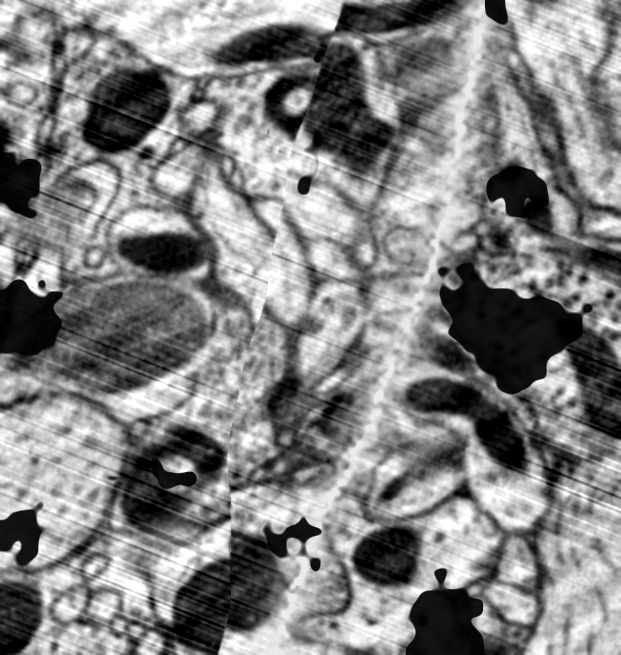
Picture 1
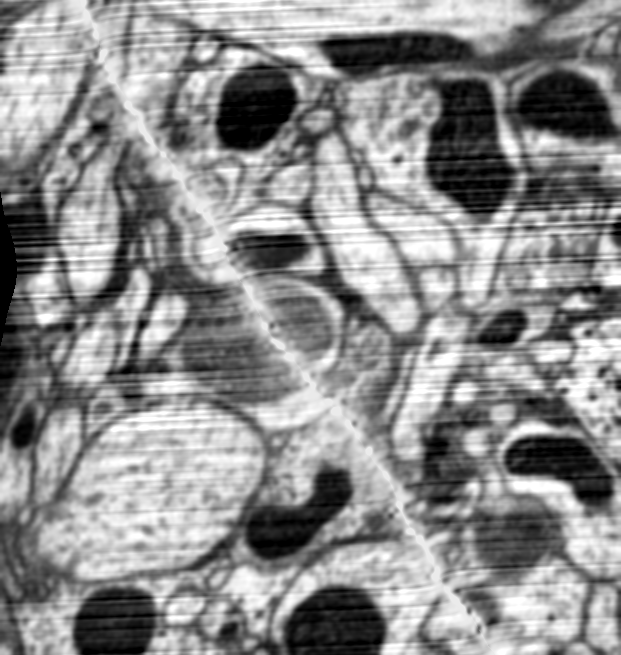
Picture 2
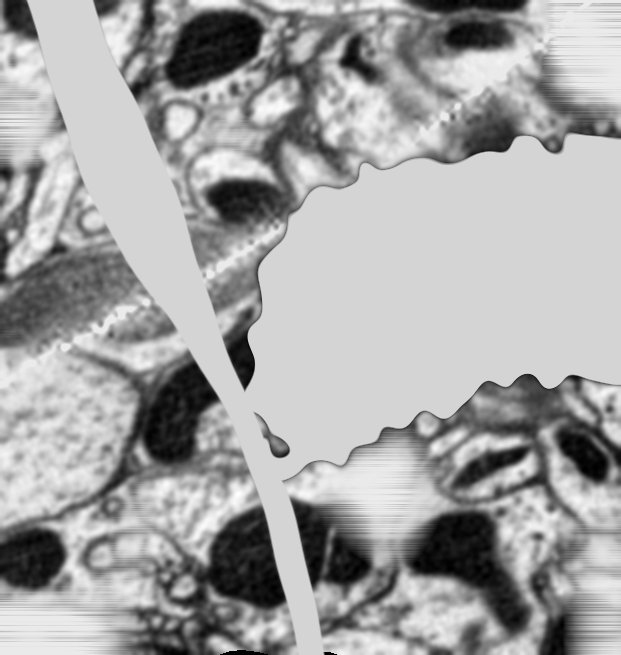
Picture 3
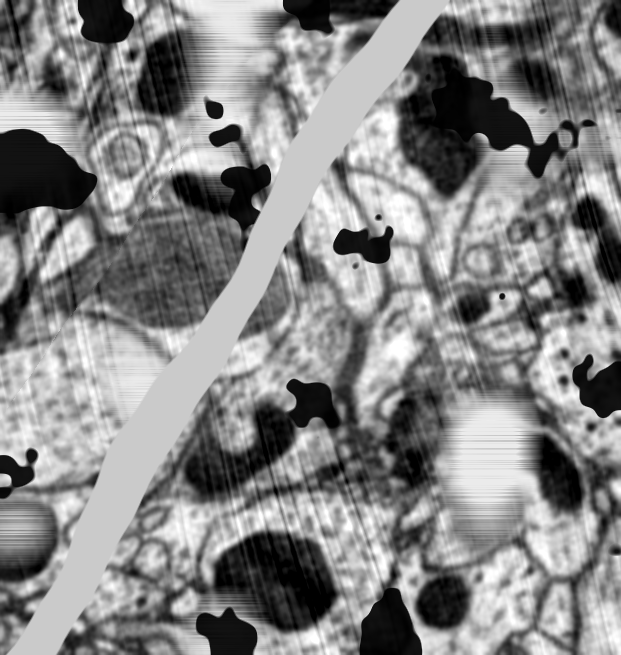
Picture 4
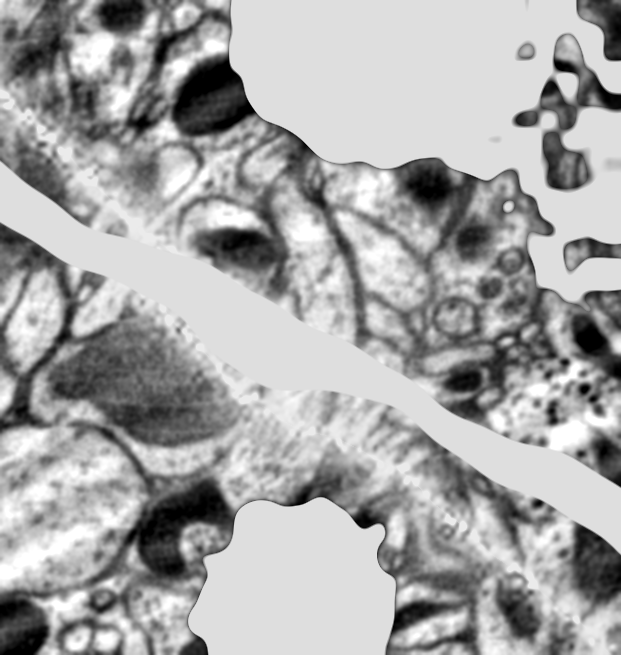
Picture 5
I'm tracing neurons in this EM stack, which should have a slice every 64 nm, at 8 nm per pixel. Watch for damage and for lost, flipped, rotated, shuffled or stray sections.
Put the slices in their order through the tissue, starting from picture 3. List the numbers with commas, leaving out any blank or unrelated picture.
3, 5, 1, 4, 2

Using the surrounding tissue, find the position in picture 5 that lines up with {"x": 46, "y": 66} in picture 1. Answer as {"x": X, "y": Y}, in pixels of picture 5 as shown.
{"x": 149, "y": 36}

